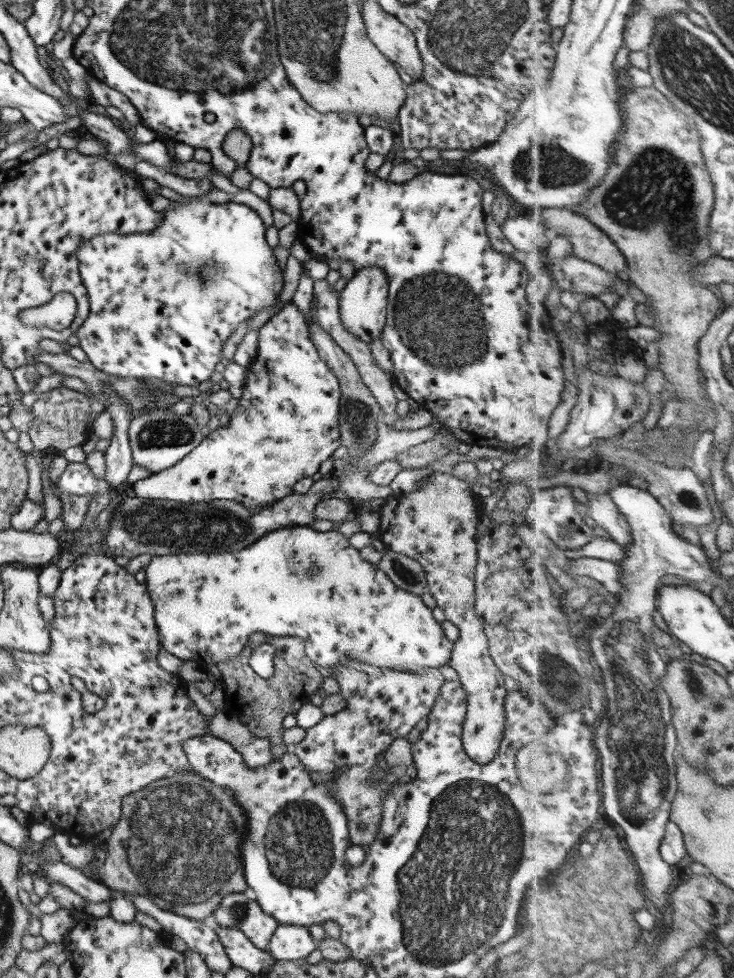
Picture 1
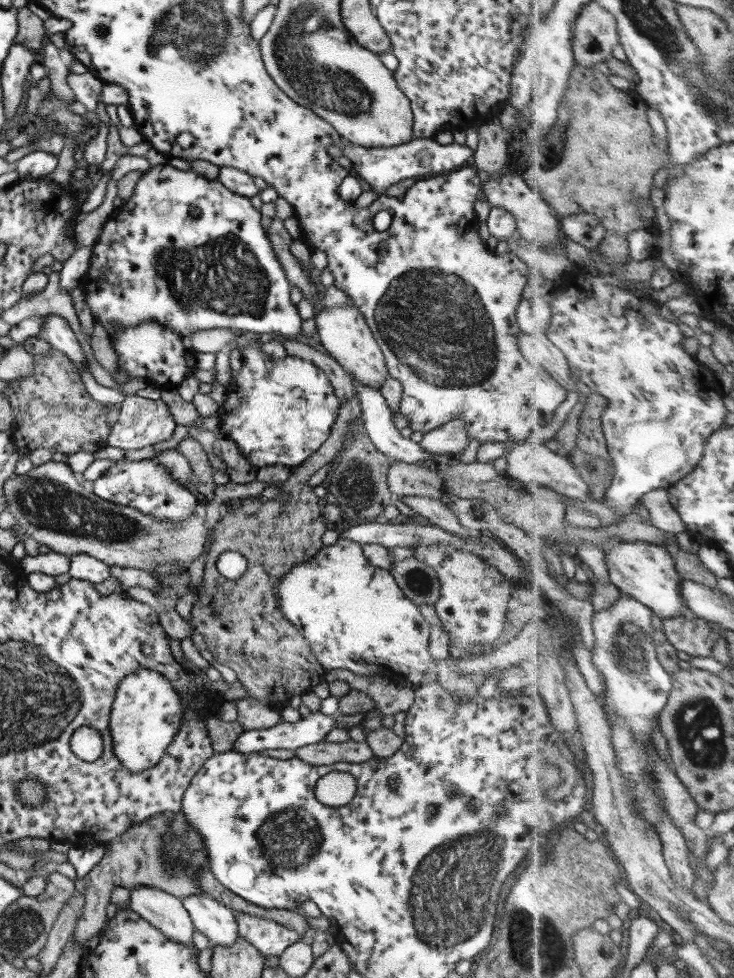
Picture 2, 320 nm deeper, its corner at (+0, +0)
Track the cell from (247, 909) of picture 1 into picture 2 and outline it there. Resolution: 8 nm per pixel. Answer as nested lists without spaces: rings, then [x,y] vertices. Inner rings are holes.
[[[235,912],[235,921],[238,928],[238,935],[248,943],[251,943],[251,946],[254,946],[262,956],[269,955],[278,957],[287,946],[299,941],[295,931],[265,918]]]

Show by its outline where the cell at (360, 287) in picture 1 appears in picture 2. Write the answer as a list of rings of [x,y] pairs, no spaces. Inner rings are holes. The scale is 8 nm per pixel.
[[[348,301],[337,308],[323,308],[317,316],[314,316],[314,320],[320,340],[318,348],[333,358],[343,371],[354,376],[358,382],[379,389],[388,372],[385,370],[383,354],[377,347],[365,320],[357,311],[357,306]]]

